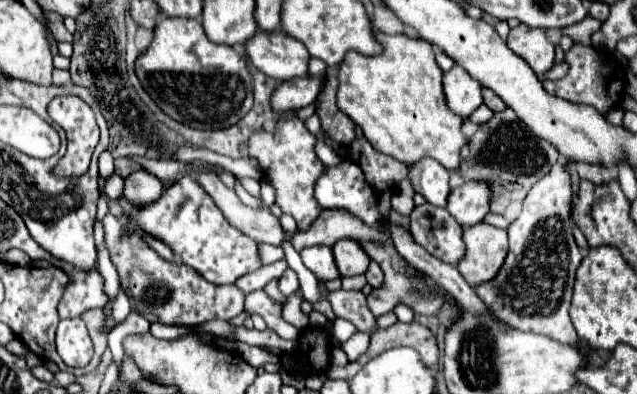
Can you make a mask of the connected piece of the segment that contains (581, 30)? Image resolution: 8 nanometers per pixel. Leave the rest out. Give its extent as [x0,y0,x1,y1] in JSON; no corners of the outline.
[563,16,601,44]

